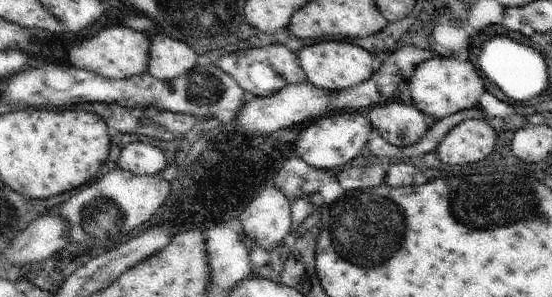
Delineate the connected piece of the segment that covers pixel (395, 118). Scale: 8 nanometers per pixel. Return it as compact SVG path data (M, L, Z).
M397 101L374 106L364 114L373 130L384 141L397 147L415 145L430 128L421 111Z

